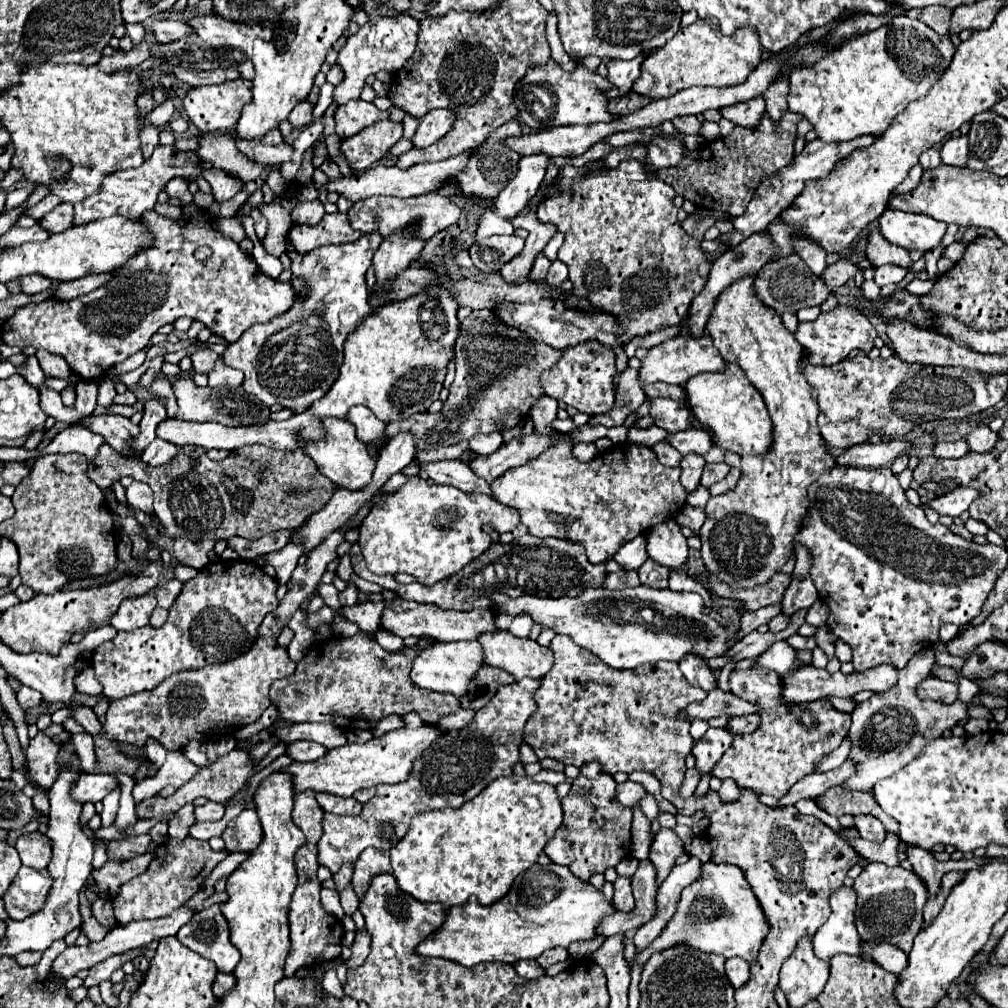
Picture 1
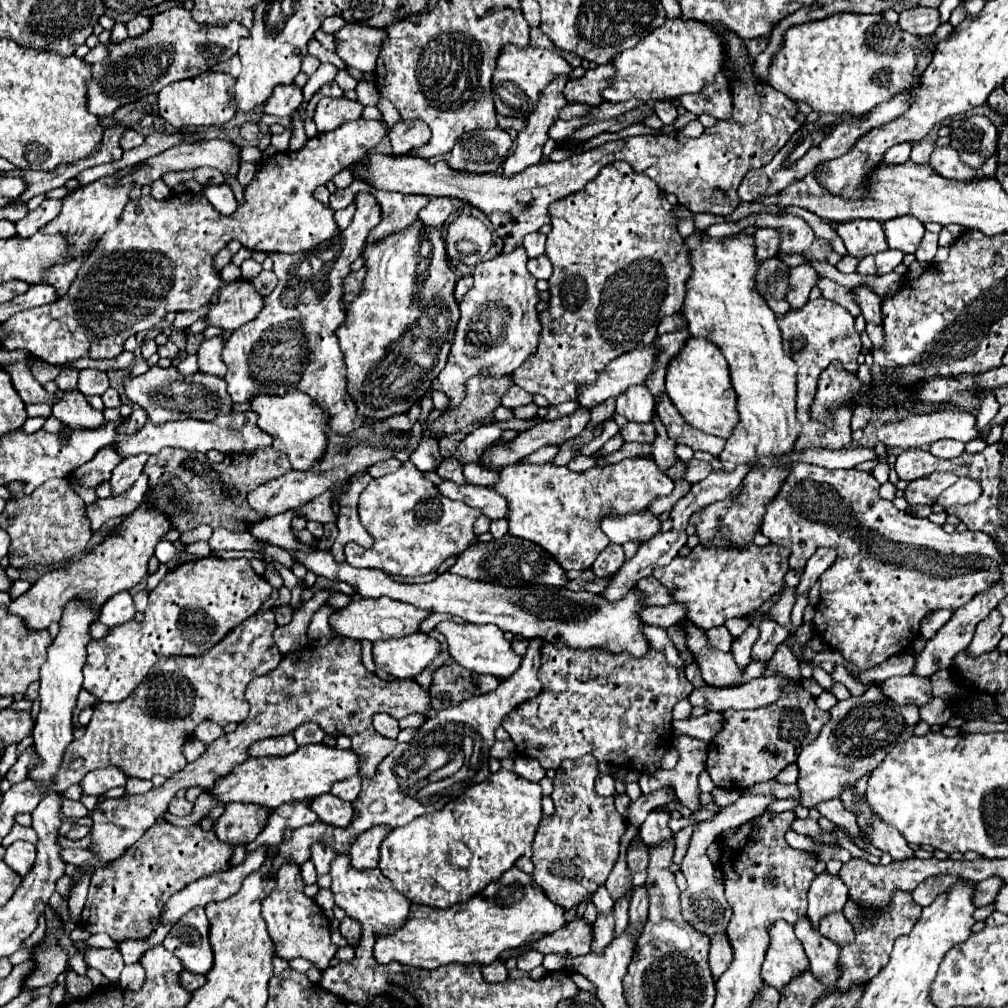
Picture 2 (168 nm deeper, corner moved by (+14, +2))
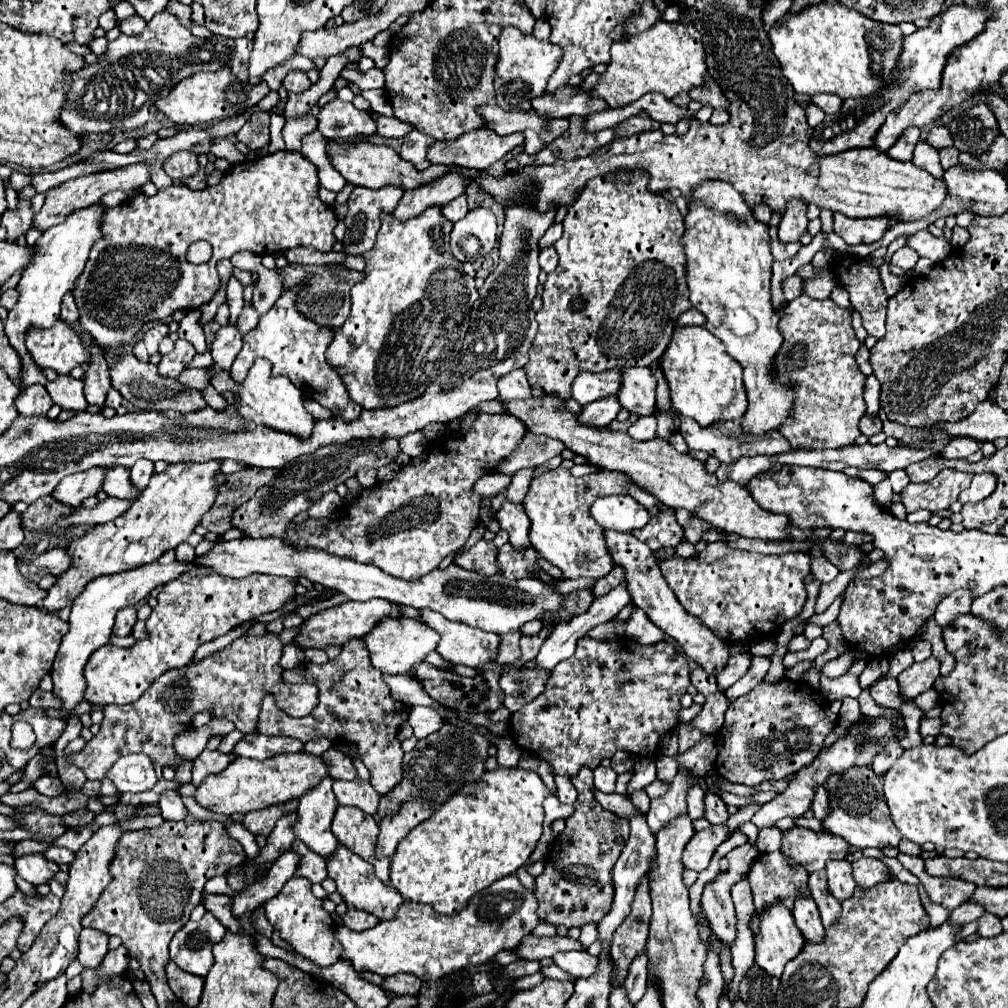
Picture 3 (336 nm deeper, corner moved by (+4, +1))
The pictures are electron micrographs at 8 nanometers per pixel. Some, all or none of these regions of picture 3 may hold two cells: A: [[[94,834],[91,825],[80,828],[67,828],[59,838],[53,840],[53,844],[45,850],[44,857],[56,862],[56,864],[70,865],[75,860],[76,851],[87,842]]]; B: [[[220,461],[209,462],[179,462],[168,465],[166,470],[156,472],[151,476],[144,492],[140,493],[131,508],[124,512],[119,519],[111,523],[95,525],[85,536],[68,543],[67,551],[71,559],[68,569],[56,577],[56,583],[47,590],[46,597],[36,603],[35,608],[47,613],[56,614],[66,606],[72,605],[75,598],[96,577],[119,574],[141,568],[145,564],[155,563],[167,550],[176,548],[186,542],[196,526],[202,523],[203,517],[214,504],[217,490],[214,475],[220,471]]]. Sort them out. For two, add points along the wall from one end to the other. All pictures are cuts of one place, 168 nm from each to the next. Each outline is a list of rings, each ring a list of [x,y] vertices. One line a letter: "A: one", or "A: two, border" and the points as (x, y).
A: two, border (53, 844), (67, 847), (75, 853)
B: one

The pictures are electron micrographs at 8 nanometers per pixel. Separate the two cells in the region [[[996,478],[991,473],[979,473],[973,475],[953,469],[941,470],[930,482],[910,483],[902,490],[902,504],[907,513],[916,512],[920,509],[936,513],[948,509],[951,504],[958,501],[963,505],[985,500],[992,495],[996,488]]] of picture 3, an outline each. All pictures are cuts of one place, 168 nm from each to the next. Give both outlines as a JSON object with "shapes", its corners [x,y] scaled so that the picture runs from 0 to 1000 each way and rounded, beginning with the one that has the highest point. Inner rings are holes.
{"shapes":[[[[945,465],[934,466],[923,478],[903,479],[895,486],[900,509],[913,505],[929,509],[940,505],[952,488],[964,479],[965,470]]],[[[971,469],[965,471],[964,479],[961,483],[952,488],[949,497],[955,501],[959,499],[968,499],[977,496],[984,491],[988,484],[988,474],[983,469]]]]}

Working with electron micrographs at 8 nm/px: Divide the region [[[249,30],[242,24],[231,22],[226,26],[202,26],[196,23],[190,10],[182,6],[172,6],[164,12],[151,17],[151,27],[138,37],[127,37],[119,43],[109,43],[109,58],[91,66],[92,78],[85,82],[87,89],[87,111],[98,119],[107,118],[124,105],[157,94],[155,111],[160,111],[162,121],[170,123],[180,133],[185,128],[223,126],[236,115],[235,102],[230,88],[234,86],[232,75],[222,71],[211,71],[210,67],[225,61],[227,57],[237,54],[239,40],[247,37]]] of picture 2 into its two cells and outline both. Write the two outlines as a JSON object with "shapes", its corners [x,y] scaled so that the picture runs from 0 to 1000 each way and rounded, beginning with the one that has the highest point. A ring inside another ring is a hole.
{"shapes":[[[[171,6],[163,12],[158,12],[150,17],[150,27],[144,34],[137,37],[126,37],[118,43],[108,43],[108,58],[104,62],[97,62],[90,65],[91,77],[84,81],[86,88],[86,110],[97,118],[106,117],[123,104],[142,99],[148,95],[157,93],[163,86],[180,78],[187,78],[194,74],[202,73],[208,66],[223,61],[225,57],[235,54],[237,40],[245,37],[247,30],[240,24],[229,22],[224,26],[200,26],[194,23],[188,10],[181,6]]],[[[203,70],[187,78],[180,78],[169,82],[157,91],[154,110],[159,110],[163,116],[161,120],[169,122],[179,132],[184,127],[197,127],[208,125],[221,125],[234,114],[233,101],[230,98],[228,87],[232,85],[230,74],[220,70]]]]}

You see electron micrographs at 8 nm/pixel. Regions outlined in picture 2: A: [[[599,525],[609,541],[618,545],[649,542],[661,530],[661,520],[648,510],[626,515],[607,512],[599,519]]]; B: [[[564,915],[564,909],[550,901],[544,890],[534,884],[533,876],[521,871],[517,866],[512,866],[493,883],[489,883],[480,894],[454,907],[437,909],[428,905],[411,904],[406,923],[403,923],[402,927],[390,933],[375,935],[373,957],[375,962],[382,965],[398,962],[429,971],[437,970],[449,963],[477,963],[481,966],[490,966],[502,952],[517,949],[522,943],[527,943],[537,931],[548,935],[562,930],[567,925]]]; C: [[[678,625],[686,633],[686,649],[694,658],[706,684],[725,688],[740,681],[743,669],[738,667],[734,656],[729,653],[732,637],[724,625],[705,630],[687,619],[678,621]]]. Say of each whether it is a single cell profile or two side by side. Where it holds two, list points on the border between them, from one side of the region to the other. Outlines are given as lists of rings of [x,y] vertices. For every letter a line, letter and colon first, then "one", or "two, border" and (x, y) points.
A: one
B: one
C: two, border (706, 630), (707, 641), (714, 648), (728, 652)

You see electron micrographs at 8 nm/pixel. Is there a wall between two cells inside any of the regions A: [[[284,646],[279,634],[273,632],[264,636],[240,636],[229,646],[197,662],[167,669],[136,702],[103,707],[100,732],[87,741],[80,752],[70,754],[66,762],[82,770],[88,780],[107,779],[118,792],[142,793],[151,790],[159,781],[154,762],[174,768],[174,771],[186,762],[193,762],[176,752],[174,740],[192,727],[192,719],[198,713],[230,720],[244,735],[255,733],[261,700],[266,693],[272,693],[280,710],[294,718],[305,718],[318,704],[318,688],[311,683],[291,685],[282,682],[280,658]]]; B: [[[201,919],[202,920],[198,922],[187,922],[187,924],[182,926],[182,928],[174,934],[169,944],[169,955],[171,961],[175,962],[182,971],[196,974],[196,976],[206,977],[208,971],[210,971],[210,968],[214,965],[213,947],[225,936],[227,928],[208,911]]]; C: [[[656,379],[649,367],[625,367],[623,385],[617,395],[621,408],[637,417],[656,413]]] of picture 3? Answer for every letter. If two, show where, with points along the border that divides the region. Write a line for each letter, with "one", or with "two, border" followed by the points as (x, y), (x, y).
A: two, border (152, 763), (141, 752), (123, 755), (107, 770), (105, 778)
B: one
C: one

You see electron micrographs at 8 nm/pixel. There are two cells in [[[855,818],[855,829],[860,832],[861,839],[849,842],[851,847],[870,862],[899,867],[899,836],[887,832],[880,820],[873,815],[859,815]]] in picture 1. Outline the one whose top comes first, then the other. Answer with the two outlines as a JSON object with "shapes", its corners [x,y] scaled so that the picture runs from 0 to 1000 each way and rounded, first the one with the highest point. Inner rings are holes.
{"shapes":[[[[852,809],[848,811],[848,822],[853,825],[854,832],[866,836],[876,836],[879,833],[880,822],[870,811],[866,809]]],[[[880,825],[879,833],[876,836],[866,836],[858,832],[842,835],[854,850],[861,852],[863,855],[873,855],[884,860],[893,859],[891,836],[892,829],[882,825]]]]}

